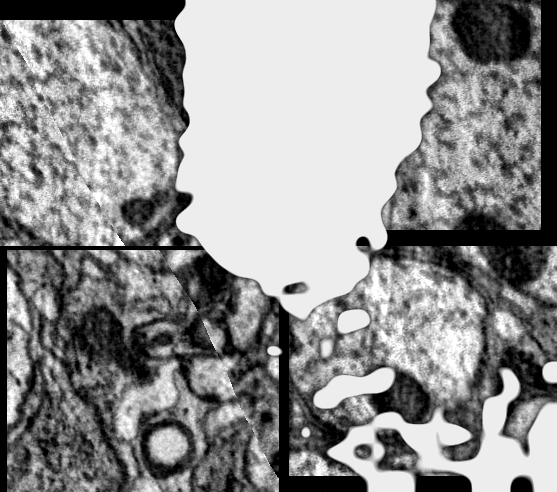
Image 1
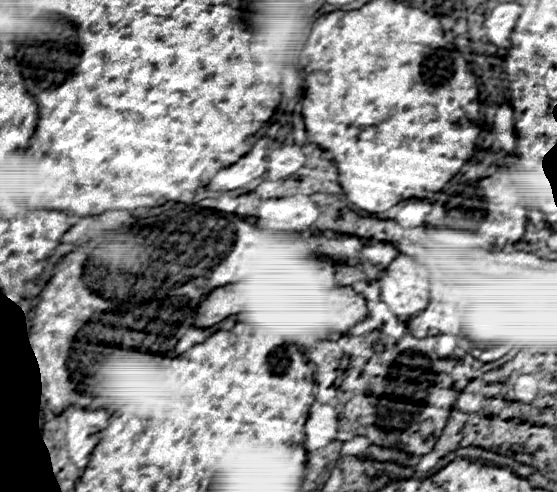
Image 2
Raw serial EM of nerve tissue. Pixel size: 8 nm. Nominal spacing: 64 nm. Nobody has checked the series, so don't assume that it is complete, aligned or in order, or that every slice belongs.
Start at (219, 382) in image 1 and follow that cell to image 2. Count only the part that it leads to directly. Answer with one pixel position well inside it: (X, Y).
(405, 288)

